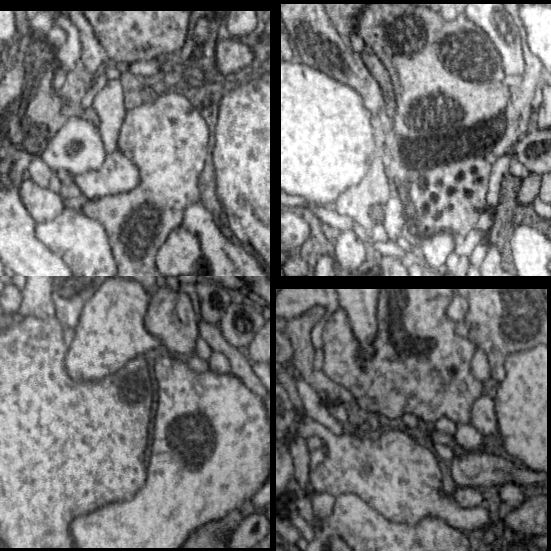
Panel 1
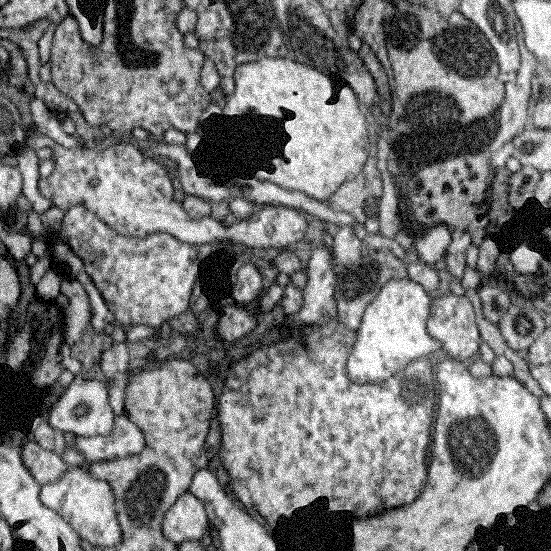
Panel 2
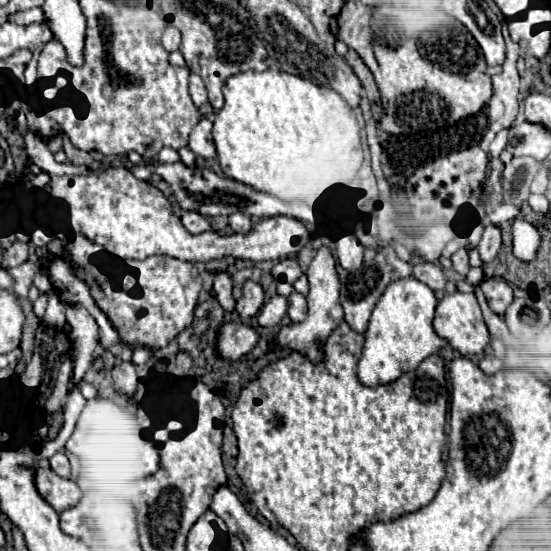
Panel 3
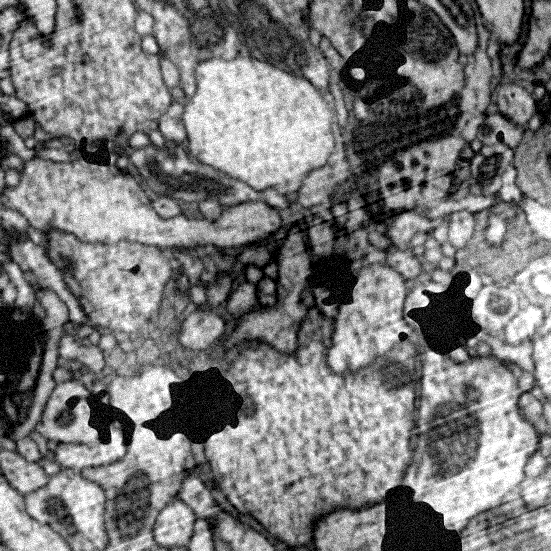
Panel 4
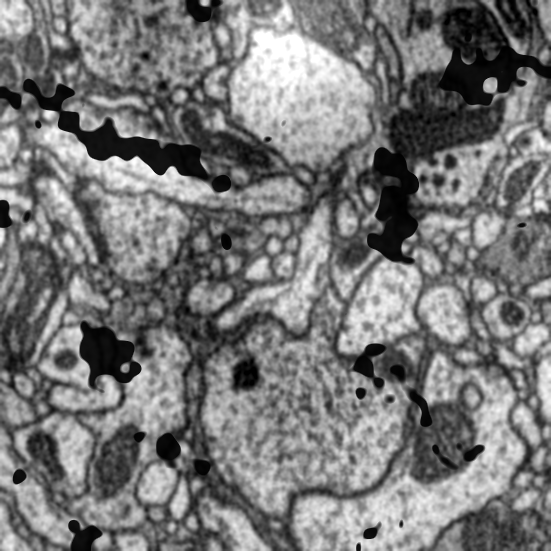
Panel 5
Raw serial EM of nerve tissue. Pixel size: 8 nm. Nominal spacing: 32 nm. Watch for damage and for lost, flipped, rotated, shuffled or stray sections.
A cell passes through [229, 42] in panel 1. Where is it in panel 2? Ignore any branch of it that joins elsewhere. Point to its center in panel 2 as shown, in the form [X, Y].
[235, 322]

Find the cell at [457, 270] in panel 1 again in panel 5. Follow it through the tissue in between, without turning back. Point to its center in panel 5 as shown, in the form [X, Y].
[458, 255]

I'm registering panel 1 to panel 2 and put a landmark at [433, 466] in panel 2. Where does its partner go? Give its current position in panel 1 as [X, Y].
[152, 463]

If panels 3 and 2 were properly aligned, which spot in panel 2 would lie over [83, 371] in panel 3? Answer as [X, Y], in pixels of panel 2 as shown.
[74, 345]

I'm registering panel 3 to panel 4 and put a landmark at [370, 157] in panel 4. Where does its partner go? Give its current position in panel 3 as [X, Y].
[399, 170]

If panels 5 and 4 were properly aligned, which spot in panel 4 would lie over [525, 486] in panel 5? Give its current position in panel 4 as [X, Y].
[538, 473]

